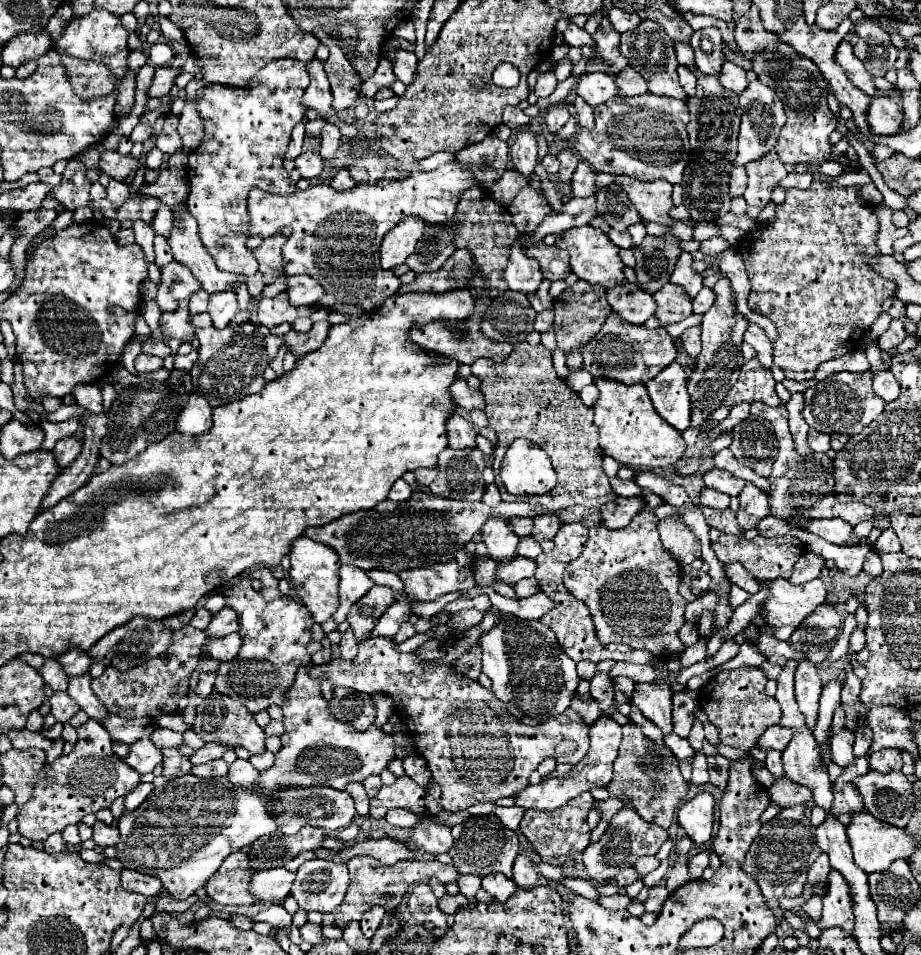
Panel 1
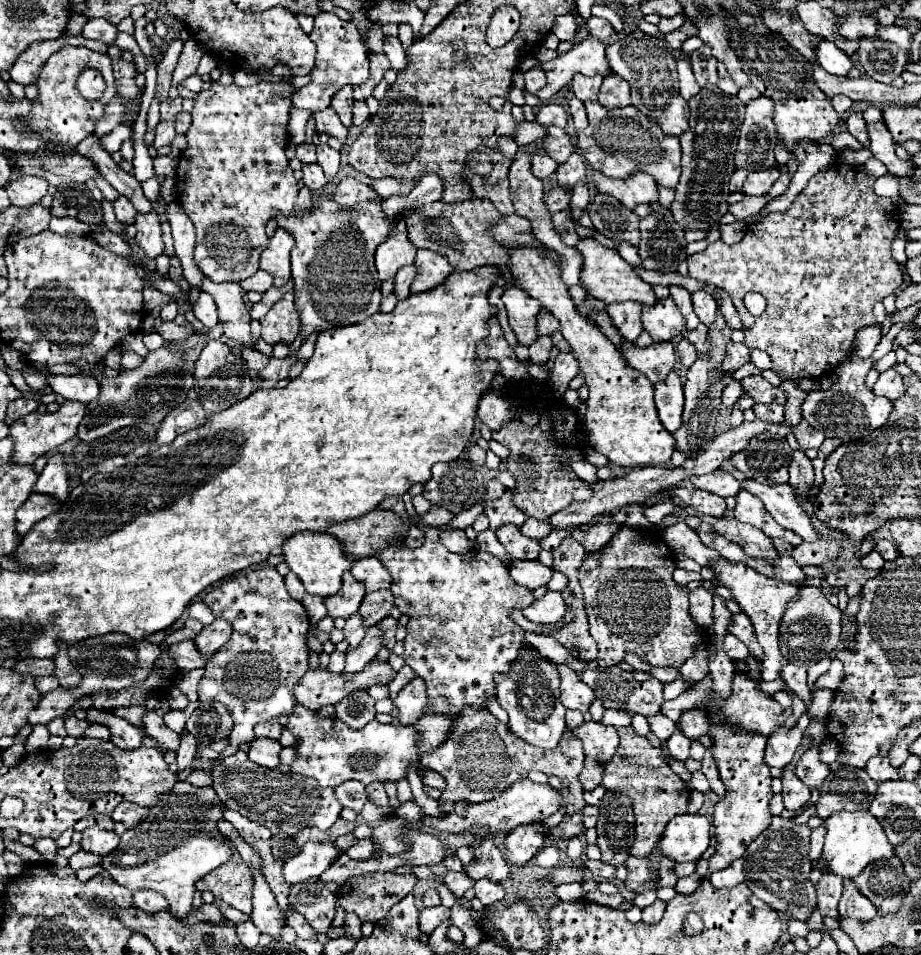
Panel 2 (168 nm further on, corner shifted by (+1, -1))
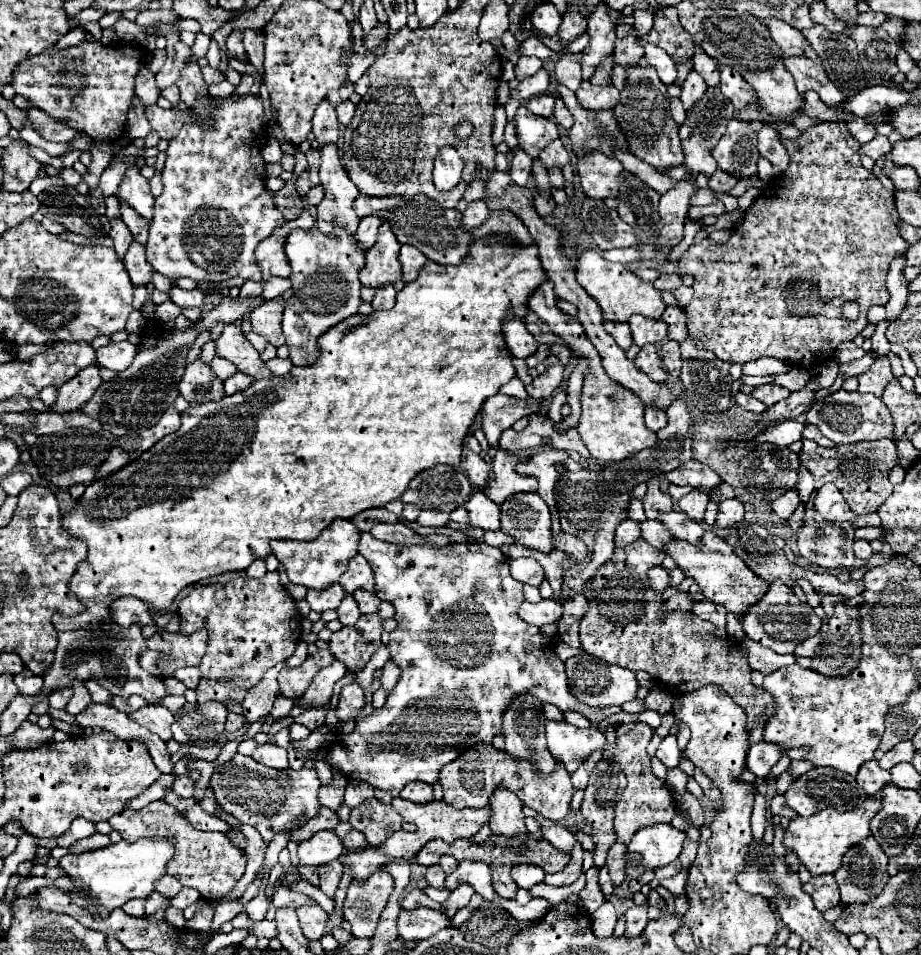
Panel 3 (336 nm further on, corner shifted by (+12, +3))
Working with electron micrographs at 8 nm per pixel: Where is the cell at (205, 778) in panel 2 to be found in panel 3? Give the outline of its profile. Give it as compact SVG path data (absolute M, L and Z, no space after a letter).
M186 774L186 776L178 776L176 780L174 780L174 786L172 786L172 790L174 790L174 794L176 796L180 796L180 798L192 798L192 794L194 794L194 780Z

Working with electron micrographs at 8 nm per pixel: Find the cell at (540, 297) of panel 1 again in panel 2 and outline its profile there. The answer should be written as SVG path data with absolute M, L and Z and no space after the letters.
M541 308L541 314L537 316L537 332L549 336L555 330L559 330L559 320L553 314L549 314L549 310Z

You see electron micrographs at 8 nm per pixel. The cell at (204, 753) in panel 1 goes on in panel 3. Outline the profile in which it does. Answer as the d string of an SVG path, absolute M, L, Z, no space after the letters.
M266 572L262 578L246 578L238 576L226 584L210 584L194 588L178 606L180 614L180 634L188 634L200 628L208 630L208 648L200 664L202 680L196 688L196 694L204 700L238 700L242 702L248 688L260 682L266 670L270 670L274 664L286 660L292 656L300 634L302 634L302 614L298 612L298 606L294 598L286 592L286 588L278 580L278 572Z

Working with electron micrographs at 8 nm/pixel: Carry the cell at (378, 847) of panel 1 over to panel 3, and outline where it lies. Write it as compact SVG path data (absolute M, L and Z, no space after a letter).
M522 832L518 836L500 836L500 834L490 834L482 844L472 842L470 838L460 838L452 844L446 842L428 842L428 846L424 846L424 850L420 850L420 854L416 856L418 864L424 866L432 866L440 862L440 856L450 854L454 856L458 862L462 860L482 860L488 866L516 866L516 864L536 864L540 868L544 868L546 874L556 874L562 872L562 868L570 862L570 854L568 852L560 852L556 850L548 840L544 838L532 838L528 832Z

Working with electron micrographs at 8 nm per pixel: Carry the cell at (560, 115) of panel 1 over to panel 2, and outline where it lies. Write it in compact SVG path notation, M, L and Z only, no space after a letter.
M543 104L537 110L537 122L543 126L559 126L565 128L567 126L567 112L563 106L559 104Z

